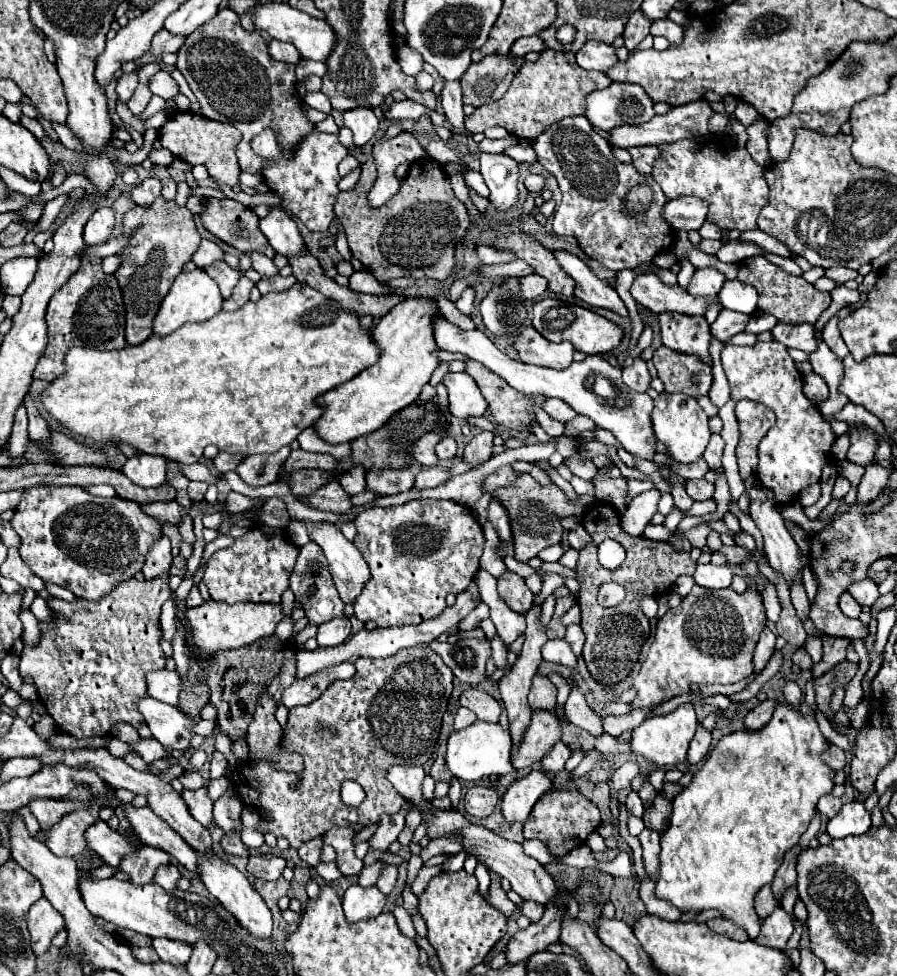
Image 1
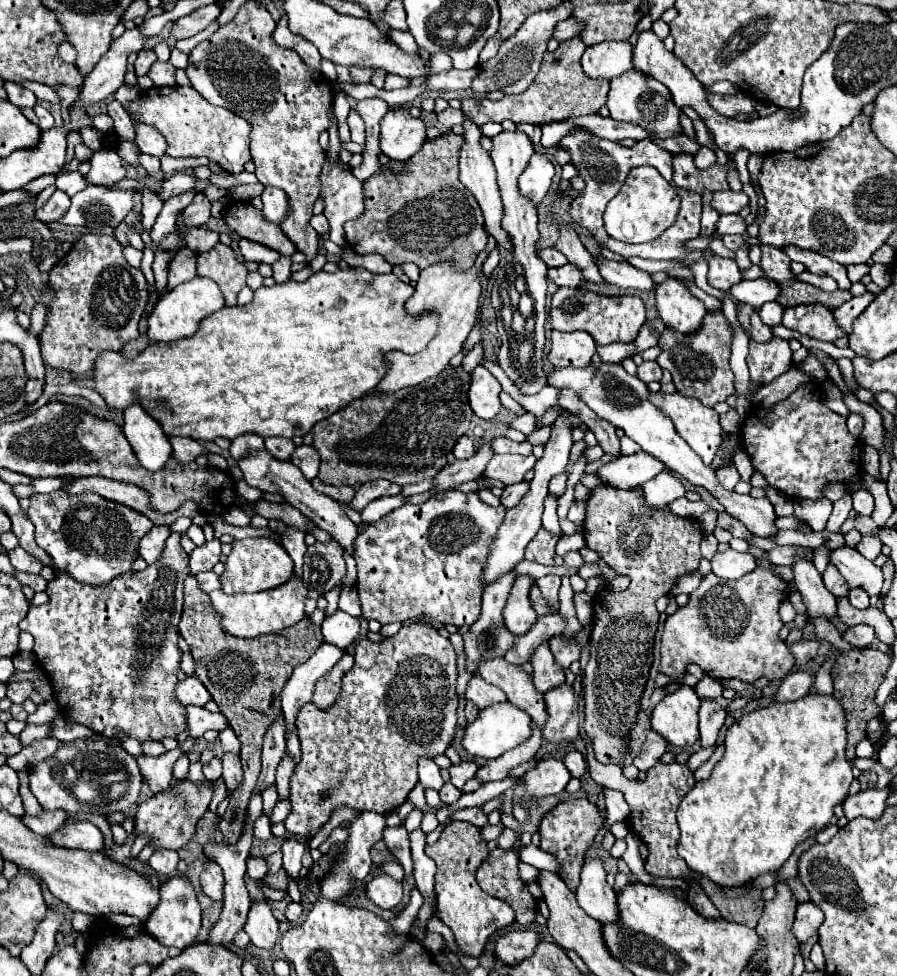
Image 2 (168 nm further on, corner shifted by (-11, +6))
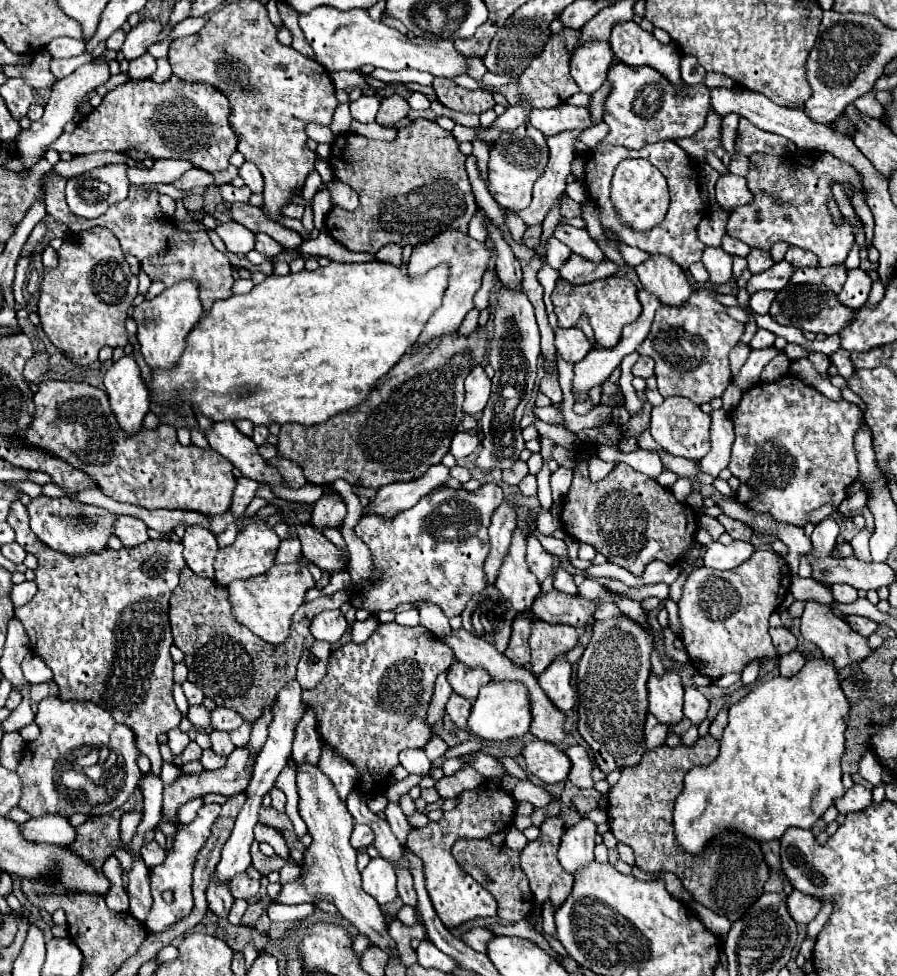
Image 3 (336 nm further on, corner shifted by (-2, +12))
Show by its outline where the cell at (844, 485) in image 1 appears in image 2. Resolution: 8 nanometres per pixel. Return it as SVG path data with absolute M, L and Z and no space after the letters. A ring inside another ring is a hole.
M846 492L840 500L834 502L834 510L832 510L830 520L828 520L828 524L826 524L826 530L830 530L830 532L840 532L840 526L842 526L842 522L848 518L848 512L850 512L850 510L852 510L852 494Z

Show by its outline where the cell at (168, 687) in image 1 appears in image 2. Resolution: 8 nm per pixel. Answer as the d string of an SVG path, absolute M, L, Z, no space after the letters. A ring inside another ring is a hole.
M188 676L176 684L176 698L186 706L204 706L210 700L210 692L202 686L202 682L196 676Z

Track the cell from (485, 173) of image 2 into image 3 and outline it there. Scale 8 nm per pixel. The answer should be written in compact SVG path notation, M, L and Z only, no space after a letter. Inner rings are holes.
M489 222L489 238L495 246L495 270L505 288L519 288L523 280L523 272L519 262L515 260L509 244L503 240L503 234Z

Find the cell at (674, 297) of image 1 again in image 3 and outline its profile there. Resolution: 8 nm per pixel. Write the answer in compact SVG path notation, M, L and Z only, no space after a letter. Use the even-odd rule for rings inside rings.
M557 226L553 236L557 240L561 240L563 244L567 244L575 254L579 254L579 256L583 256L595 264L599 264L605 258L603 252L599 250L599 246L587 234L587 230L581 230L575 226Z

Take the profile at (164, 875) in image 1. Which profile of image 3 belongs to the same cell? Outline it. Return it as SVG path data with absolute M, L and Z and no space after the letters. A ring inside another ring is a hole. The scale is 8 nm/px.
M153 840L153 842L145 842L145 844L143 844L141 856L143 856L143 862L147 864L147 868L153 868L153 866L163 864L163 860L165 860L165 850Z

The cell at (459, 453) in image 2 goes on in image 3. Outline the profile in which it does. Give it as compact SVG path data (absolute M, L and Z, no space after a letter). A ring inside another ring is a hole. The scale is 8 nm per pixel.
M457 432L453 442L451 442L451 454L455 458L465 458L469 454L473 454L479 448L481 440L477 432Z

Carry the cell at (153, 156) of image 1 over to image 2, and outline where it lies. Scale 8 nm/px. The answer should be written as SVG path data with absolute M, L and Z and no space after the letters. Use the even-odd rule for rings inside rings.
M136 124L136 144L144 154L152 154L156 158L166 156L168 150L168 142L162 136L162 132L158 132L154 126L150 124Z

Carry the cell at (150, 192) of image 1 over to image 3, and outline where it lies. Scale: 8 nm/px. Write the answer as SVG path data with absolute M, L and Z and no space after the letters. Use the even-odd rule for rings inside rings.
M191 168L189 172L185 172L177 182L173 182L173 186L177 188L183 188L183 190L189 190L189 188L195 188L195 186L213 186L213 176L207 174L205 170L197 170L197 168Z

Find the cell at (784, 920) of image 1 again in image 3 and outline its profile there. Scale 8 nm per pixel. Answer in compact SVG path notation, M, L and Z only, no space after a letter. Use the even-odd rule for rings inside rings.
M793 890L787 900L787 906L789 906L789 912L797 924L809 924L817 916L821 902L815 896Z

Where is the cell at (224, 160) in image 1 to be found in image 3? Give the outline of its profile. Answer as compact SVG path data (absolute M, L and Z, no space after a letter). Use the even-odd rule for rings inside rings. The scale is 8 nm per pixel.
M175 74L163 84L153 80L125 82L105 94L101 104L91 110L73 132L63 132L49 150L79 156L99 150L127 152L131 148L141 148L155 160L181 158L205 172L217 172L229 166L229 156L237 150L237 136L227 118L227 98L211 84L187 84Z

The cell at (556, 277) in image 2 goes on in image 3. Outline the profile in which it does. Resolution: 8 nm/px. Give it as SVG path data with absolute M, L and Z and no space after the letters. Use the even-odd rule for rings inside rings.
M571 254L567 264L559 270L559 276L569 280L571 284L585 284L585 282L593 282L599 278L615 276L617 272L619 272L619 266L607 258L601 264L593 264L593 262L585 260L583 256Z

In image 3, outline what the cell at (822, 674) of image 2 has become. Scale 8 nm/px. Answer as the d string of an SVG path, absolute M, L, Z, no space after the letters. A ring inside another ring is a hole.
M809 600L805 604L805 612L801 616L801 634L805 640L817 644L821 650L823 650L823 656L833 660L835 662L835 668L845 668L849 666L851 662L861 662L865 660L867 656L873 654L871 646L867 644L867 638L859 636L857 632L853 632L849 628L849 624L841 618L837 618L829 606L823 606L823 604L817 604L813 600Z

